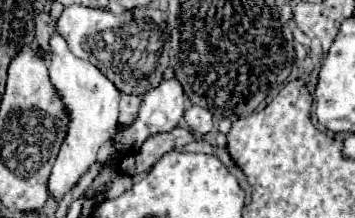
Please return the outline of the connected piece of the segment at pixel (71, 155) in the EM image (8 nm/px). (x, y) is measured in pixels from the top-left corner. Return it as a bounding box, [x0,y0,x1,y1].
[48,34,120,202]

